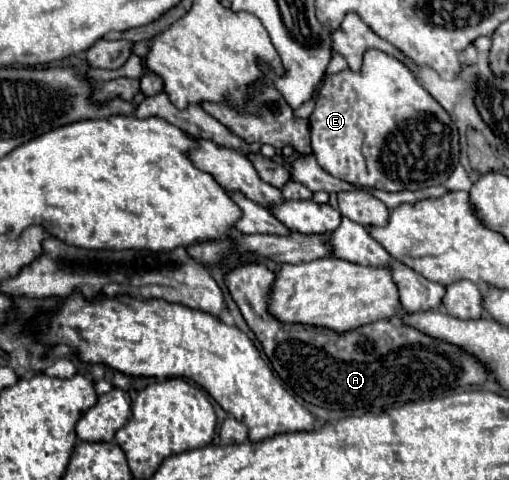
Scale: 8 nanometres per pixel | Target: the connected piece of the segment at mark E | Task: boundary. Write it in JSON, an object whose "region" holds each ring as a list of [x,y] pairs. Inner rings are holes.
{"region":[[[378,49],[364,53],[360,71],[340,71],[326,79],[314,113],[310,115],[312,151],[318,165],[330,175],[356,187],[382,191],[416,191],[418,187],[444,185],[460,161],[460,137],[456,123],[442,105],[416,81],[414,73],[396,57]]]}

